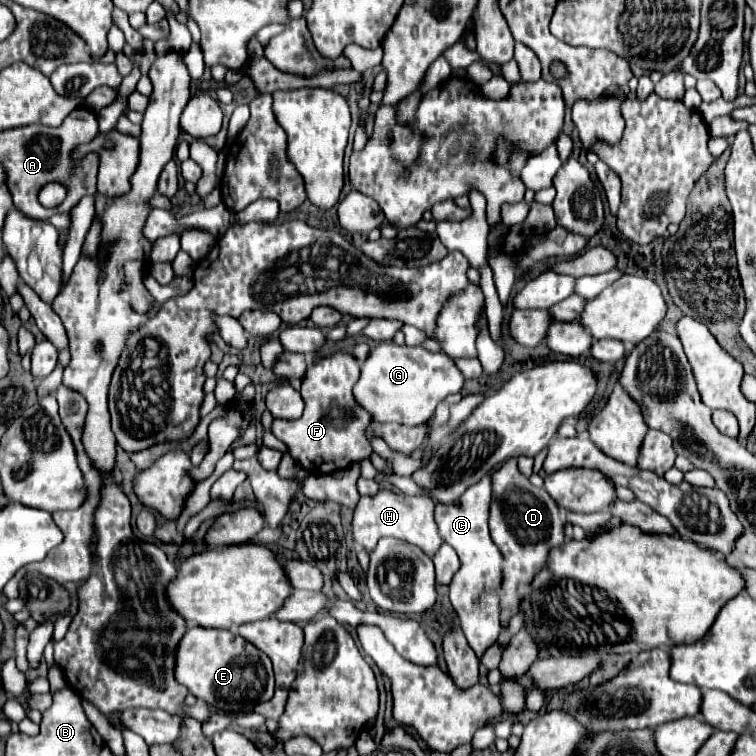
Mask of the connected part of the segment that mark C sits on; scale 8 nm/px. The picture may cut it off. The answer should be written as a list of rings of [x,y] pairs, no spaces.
[[[491,475],[483,477],[483,481],[477,481],[459,497],[459,505],[435,505],[435,523],[439,525],[439,535],[445,543],[449,543],[459,559],[461,569],[455,573],[449,593],[451,593],[451,605],[455,607],[463,635],[467,637],[471,649],[475,651],[477,659],[485,655],[485,651],[495,645],[499,637],[499,601],[497,601],[497,587],[501,583],[501,563],[503,557],[495,543],[491,541],[487,519],[489,519],[489,505],[491,505]]]

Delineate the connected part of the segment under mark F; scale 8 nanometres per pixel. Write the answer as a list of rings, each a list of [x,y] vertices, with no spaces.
[[[333,353],[311,365],[301,383],[301,397],[305,401],[303,415],[293,421],[273,421],[273,435],[289,447],[289,453],[303,469],[311,473],[335,473],[371,455],[373,449],[367,439],[371,413],[353,397],[353,385],[361,373],[359,369],[359,361],[351,353]]]

